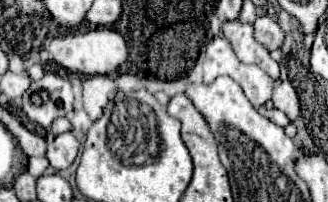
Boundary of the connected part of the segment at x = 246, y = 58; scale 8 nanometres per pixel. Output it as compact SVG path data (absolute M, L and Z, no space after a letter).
M240 20L224 22L224 24L222 24L222 32L224 32L224 38L232 44L236 56L238 56L242 62L254 62L254 64L258 64L270 78L278 80L278 76L280 76L278 62L274 62L274 60L270 58L270 52L254 40L254 32L252 32L252 26L250 26L250 24L242 24Z

